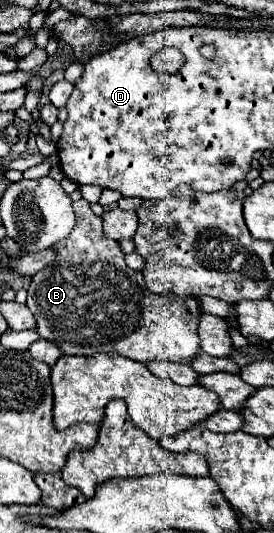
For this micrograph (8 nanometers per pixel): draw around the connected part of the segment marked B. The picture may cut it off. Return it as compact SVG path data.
M85 199L73 203L75 209L75 229L69 233L65 241L59 241L51 249L55 251L53 265L45 267L37 275L33 275L31 285L27 289L27 307L35 315L37 333L53 341L65 355L95 355L95 353L121 353L131 357L133 361L153 361L153 359L169 359L177 363L189 363L199 353L199 305L195 301L187 303L187 297L153 295L141 271L133 271L125 265L125 255L117 241L107 239L101 229L101 217L91 211L91 205Z

